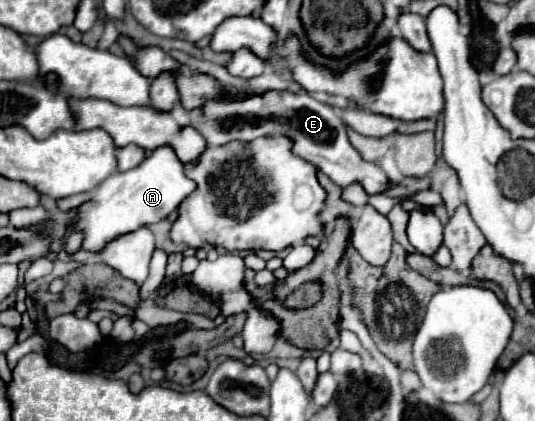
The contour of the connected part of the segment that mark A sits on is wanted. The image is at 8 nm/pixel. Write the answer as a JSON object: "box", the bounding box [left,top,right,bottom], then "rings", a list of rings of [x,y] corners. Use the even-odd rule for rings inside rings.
{"box":[75,145,195,251],"rings":[[[171,145],[157,147],[151,151],[143,163],[125,171],[109,175],[95,191],[93,199],[85,201],[79,207],[79,223],[75,229],[85,231],[85,247],[87,251],[99,251],[109,239],[117,235],[135,231],[137,227],[157,223],[165,219],[171,211],[179,207],[179,203],[195,189],[195,183],[185,177],[183,163],[177,157]]]}

